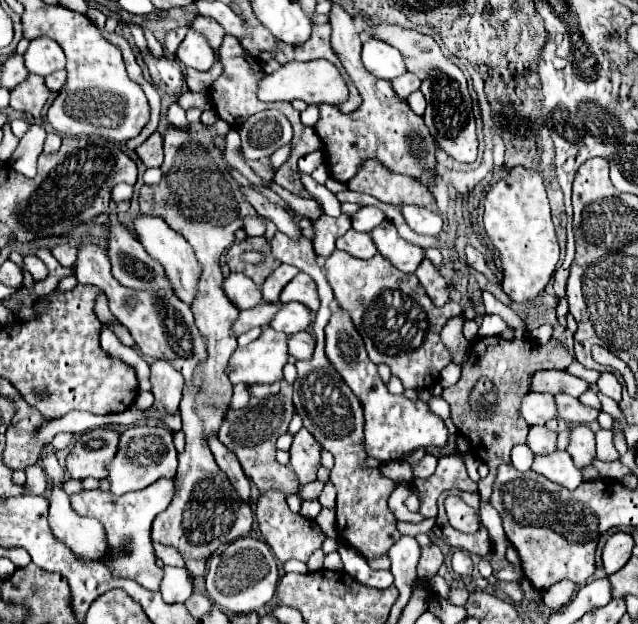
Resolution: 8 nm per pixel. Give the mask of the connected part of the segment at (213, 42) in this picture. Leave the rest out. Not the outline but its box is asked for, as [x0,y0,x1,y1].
[192,16,226,50]

